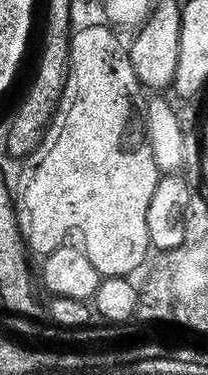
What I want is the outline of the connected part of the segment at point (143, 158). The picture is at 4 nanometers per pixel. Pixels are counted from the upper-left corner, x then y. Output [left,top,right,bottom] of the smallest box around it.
[20,23,159,278]

